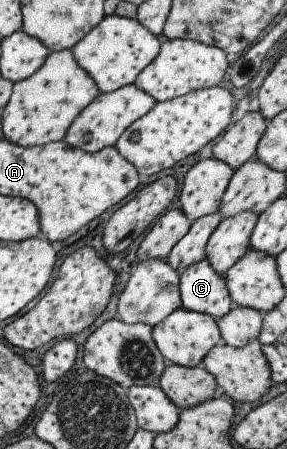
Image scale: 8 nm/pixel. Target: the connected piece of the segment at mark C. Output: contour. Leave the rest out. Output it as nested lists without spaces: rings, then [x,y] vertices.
[[[206,258],[188,266],[181,273],[179,288],[182,308],[211,315],[216,320],[224,317],[235,305],[229,294],[224,275],[219,274]]]

